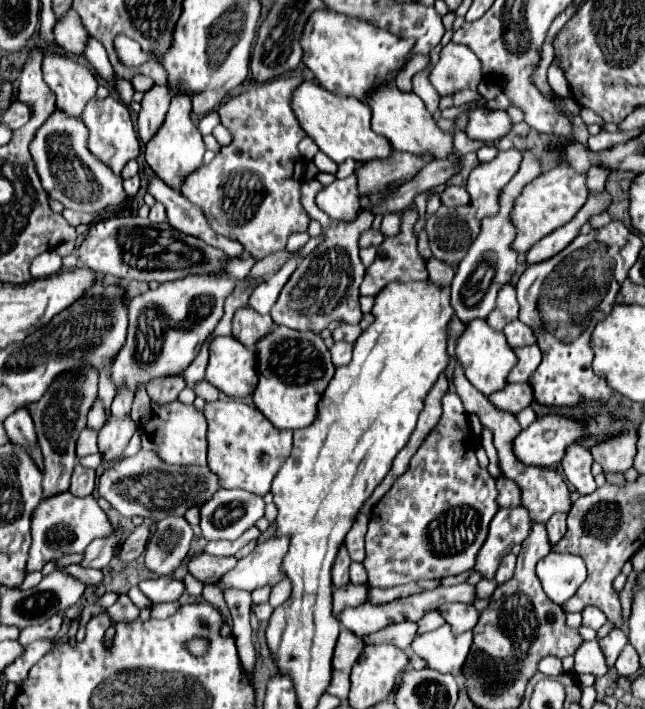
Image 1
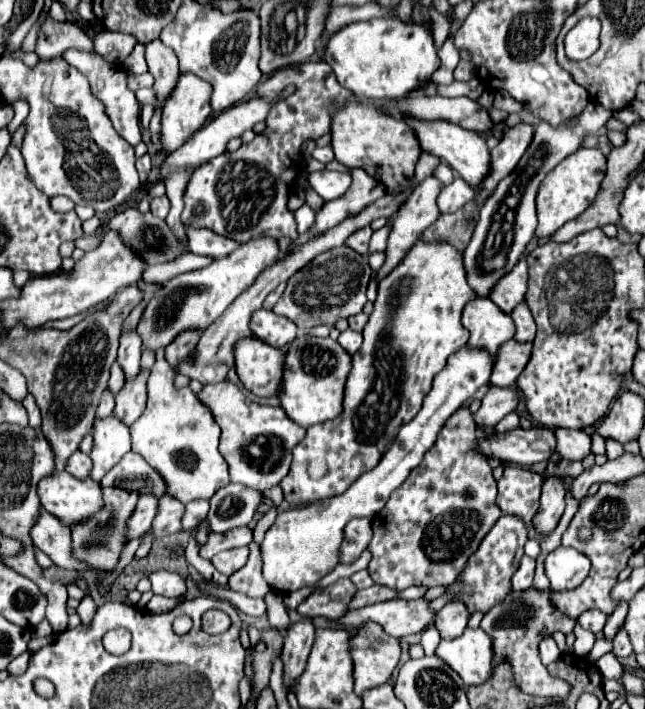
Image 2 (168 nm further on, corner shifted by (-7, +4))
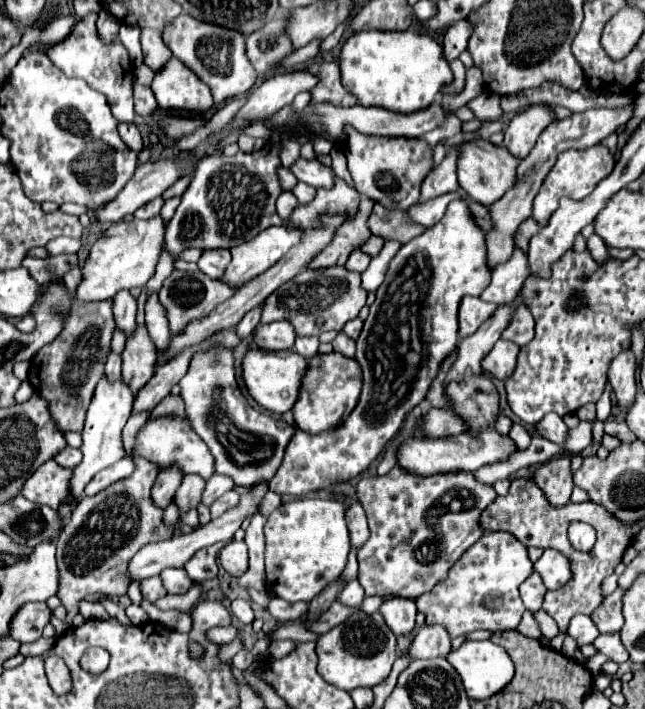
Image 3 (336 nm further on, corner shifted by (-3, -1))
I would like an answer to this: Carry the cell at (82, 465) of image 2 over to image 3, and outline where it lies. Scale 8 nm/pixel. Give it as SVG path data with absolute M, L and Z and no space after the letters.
M64 447L60 453L56 453L56 457L54 457L54 461L58 463L58 465L62 465L62 467L76 467L78 463L80 463L80 459L82 459L82 451L80 449L74 449L74 447Z

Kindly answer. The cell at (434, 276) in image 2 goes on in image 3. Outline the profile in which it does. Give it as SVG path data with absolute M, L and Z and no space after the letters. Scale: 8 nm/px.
M468 195L450 201L442 221L414 237L390 261L384 283L376 291L376 301L370 305L370 315L356 341L356 361L364 371L364 387L356 409L350 413L344 425L320 435L308 435L298 431L286 447L284 461L278 473L270 481L270 489L282 495L302 497L308 491L324 489L338 479L352 479L360 475L380 455L384 445L398 433L406 413L416 407L424 397L438 373L440 363L456 347L458 339L458 305L464 295L480 295L490 283L490 267L486 265L486 231L474 221L468 209Z

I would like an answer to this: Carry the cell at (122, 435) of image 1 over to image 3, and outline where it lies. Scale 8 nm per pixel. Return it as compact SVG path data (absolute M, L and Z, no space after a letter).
M136 325L134 335L126 339L126 347L122 351L122 377L130 385L132 393L138 393L154 375L156 359L158 353L150 341L148 329L144 325Z

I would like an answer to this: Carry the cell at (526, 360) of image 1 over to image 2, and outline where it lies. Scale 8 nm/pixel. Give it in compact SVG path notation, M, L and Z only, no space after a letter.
M508 340L506 344L502 344L502 348L498 350L496 364L492 368L490 382L494 386L516 384L518 376L522 374L522 370L530 360L530 352L532 352L532 344L522 344L516 340Z

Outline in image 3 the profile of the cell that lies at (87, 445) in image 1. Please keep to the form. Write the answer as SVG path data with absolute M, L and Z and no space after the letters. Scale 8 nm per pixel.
M110 351L108 363L106 363L106 373L108 373L112 379L116 379L116 377L120 375L120 369L122 369L122 357L120 357L118 353Z

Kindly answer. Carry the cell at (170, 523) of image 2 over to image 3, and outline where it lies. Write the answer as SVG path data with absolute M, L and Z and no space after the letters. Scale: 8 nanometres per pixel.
M186 475L174 495L174 501L178 503L180 511L188 511L188 509L198 507L204 487L206 487L206 479L198 477L198 475Z

